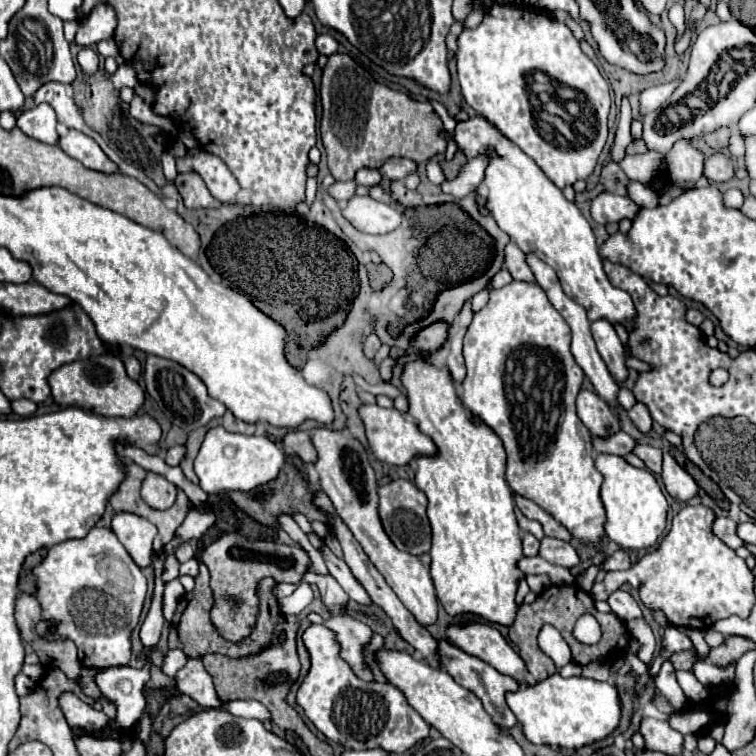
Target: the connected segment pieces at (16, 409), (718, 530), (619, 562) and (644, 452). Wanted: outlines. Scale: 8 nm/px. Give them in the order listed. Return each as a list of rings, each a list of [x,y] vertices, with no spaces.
[[[21,398],[21,400],[13,400],[13,402],[11,402],[11,410],[13,410],[13,414],[17,414],[17,416],[31,416],[31,414],[37,410],[37,404],[35,404],[33,400]]]
[[[715,518],[715,522],[713,522],[713,534],[733,550],[743,546],[743,540],[737,538],[737,534],[735,534],[735,526],[737,526],[737,522],[731,518]]]
[[[617,550],[615,554],[611,554],[605,562],[605,571],[626,571],[631,568],[631,560],[629,560],[629,554],[625,550]]]
[[[635,444],[631,454],[639,456],[651,472],[655,472],[655,474],[661,472],[661,450],[659,448],[653,448],[653,446],[647,446],[647,444]]]

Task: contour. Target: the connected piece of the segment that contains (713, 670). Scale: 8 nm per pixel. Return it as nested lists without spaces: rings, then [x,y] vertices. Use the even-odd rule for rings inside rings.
[[[697,660],[693,666],[693,672],[697,676],[697,680],[705,686],[709,684],[733,684],[735,678],[735,666],[737,662],[729,662],[727,666],[717,666],[711,660]]]

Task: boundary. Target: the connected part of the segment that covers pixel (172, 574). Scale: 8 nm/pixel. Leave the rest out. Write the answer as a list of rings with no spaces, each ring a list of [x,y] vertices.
[[[175,555],[167,556],[164,564],[162,580],[166,584],[179,576],[180,563]]]

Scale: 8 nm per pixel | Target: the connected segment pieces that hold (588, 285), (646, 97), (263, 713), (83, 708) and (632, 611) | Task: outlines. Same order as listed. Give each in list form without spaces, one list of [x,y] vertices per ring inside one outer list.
[[[483,116],[457,122],[453,132],[443,130],[441,134],[445,136],[445,140],[449,140],[449,136],[453,134],[457,148],[467,158],[489,158],[483,178],[483,184],[489,190],[485,208],[495,218],[497,226],[507,232],[525,254],[535,254],[539,260],[555,270],[563,292],[585,306],[589,320],[605,318],[611,324],[621,322],[629,330],[631,318],[635,316],[631,296],[609,282],[603,272],[599,246],[589,222],[579,212],[579,208],[571,204],[563,196],[563,192],[545,176],[535,160],[529,158],[515,142],[511,142],[497,126],[487,122]]]
[[[675,78],[667,84],[659,84],[659,86],[643,90],[643,94],[641,94],[641,116],[657,110],[657,106],[661,106],[673,94],[673,90],[679,86],[679,82],[681,82],[681,78]]]
[[[229,700],[229,702],[221,702],[217,710],[229,712],[233,716],[243,716],[243,718],[257,718],[257,720],[269,718],[267,708],[257,700]]]
[[[63,692],[59,696],[59,708],[63,710],[67,724],[83,732],[97,732],[109,722],[109,718],[101,710],[95,710],[93,706],[85,704],[73,692]]]
[[[615,590],[615,592],[611,592],[609,594],[609,598],[607,598],[607,604],[611,606],[611,610],[621,618],[621,620],[631,620],[631,618],[641,618],[643,614],[641,614],[641,608],[637,606],[637,602],[635,602],[635,598],[629,594],[629,592],[625,592],[625,590]]]

